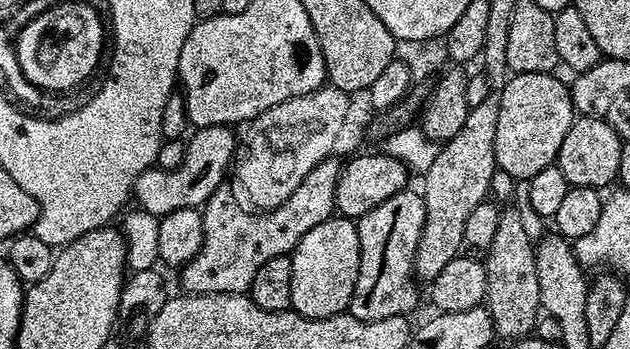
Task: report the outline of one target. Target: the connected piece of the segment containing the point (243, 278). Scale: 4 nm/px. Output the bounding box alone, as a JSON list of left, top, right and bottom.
[180,158,340,296]

